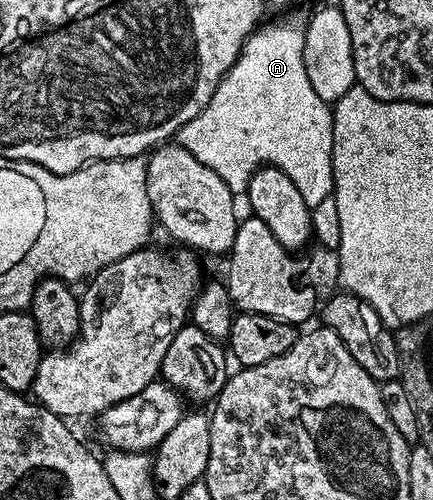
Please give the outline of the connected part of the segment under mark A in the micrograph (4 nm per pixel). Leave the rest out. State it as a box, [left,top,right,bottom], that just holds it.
[178,23,334,209]

